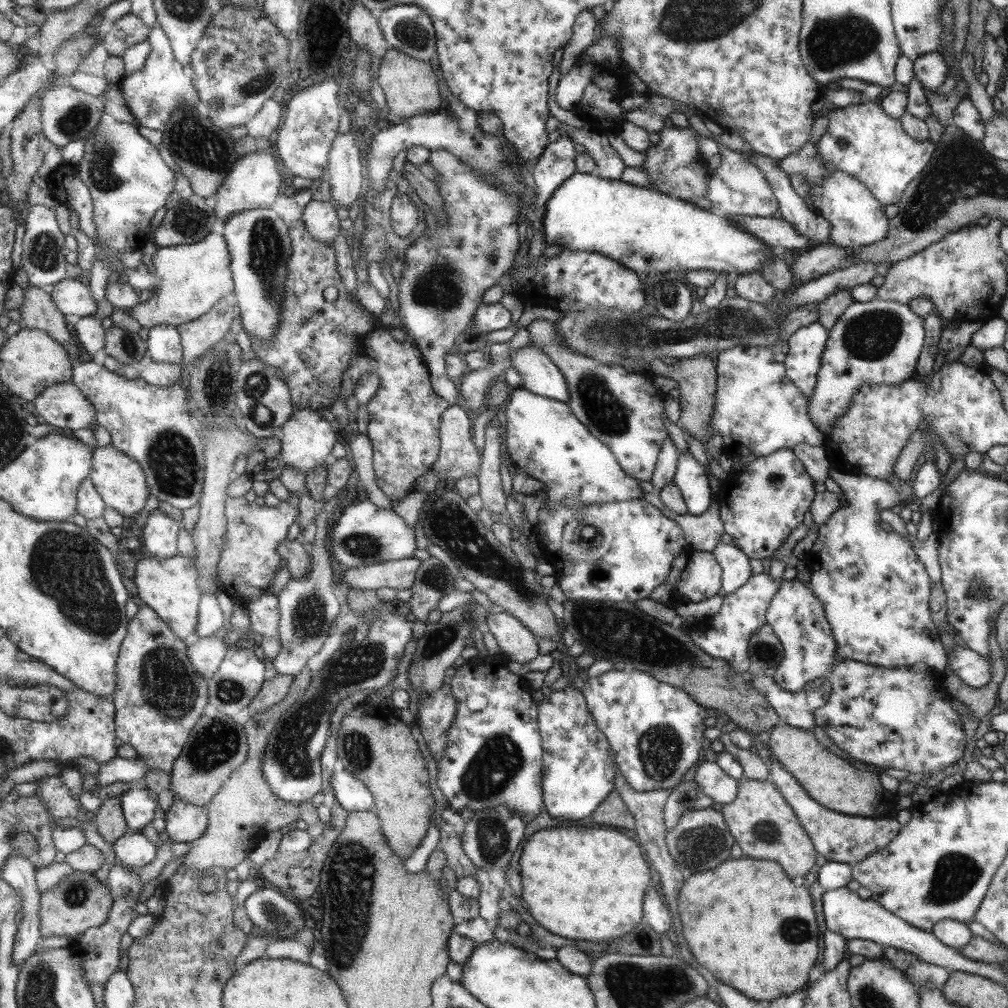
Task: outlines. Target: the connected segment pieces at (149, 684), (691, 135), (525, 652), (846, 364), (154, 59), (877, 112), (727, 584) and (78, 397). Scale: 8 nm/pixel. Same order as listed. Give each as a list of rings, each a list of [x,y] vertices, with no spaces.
[[[144,605],[132,618],[118,662],[120,683],[115,694],[117,735],[130,744],[148,768],[170,773],[186,748],[191,731],[208,702],[207,679],[192,665],[189,650],[151,607]]]
[[[693,126],[687,128],[665,127],[660,134],[660,142],[644,152],[646,161],[640,167],[653,180],[651,189],[666,192],[670,196],[684,199],[684,202],[698,206],[696,200],[702,196],[706,197],[706,191],[709,189],[708,174],[710,174],[706,166],[706,159],[698,152],[698,143],[695,137],[698,132],[694,130]]]
[[[488,614],[485,623],[501,649],[502,657],[518,663],[530,663],[538,656],[538,642],[532,631],[510,614]]]
[[[880,298],[850,304],[828,332],[817,386],[810,396],[808,410],[816,429],[828,438],[832,423],[848,411],[852,397],[864,384],[897,386],[911,380],[922,348],[924,324],[908,304]]]
[[[159,22],[150,29],[148,42],[151,50],[144,68],[132,75],[125,75],[121,95],[137,125],[163,130],[164,124],[170,119],[174,110],[196,108],[199,104],[199,94],[191,78],[183,70],[182,63],[176,59],[171,47],[171,39],[167,37]]]
[[[865,100],[857,105],[836,108],[828,116],[826,134],[818,141],[816,149],[824,163],[833,162],[838,171],[852,175],[886,207],[902,200],[907,186],[931,163],[937,144],[919,142],[903,130],[898,119],[891,118],[879,100]]]
[[[719,542],[711,553],[723,565],[724,597],[736,593],[752,577],[750,558],[736,545]]]
[[[74,381],[56,384],[35,400],[35,407],[45,420],[72,431],[92,428],[98,409]]]

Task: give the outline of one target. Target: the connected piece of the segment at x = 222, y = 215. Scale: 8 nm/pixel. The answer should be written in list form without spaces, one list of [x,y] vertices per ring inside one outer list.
[[[252,152],[242,156],[226,176],[224,183],[216,190],[216,215],[222,223],[242,210],[272,208],[272,202],[278,196],[282,176],[276,168],[276,158],[268,152]]]

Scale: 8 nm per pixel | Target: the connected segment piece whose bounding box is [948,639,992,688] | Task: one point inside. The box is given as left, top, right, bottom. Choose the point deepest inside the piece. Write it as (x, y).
(973, 669)

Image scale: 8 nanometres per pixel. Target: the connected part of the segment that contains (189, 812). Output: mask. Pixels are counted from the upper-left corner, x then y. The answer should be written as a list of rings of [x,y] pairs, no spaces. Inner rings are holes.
[[[175,799],[165,816],[170,839],[179,843],[198,840],[207,830],[208,819],[202,807]]]

